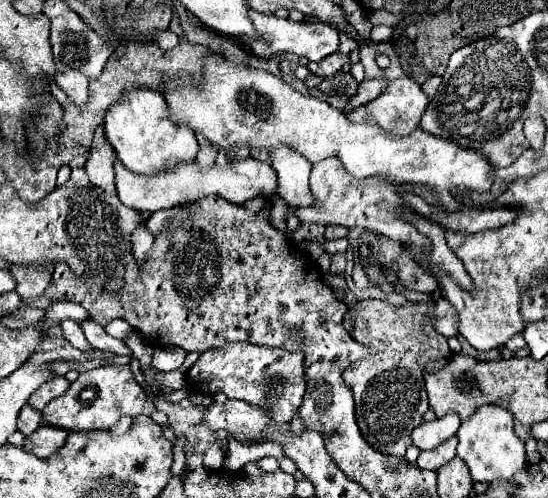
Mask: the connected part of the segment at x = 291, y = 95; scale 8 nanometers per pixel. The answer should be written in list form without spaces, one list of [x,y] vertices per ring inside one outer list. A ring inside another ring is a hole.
[[[206,54],[200,82],[190,74],[180,74],[180,84],[176,88],[164,88],[162,94],[168,102],[172,122],[192,128],[220,150],[236,146],[272,148],[284,144],[312,164],[336,156],[354,178],[382,176],[388,182],[420,182],[430,186],[440,196],[442,206],[458,206],[458,200],[450,196],[452,186],[486,192],[494,184],[494,168],[488,158],[476,150],[460,148],[422,128],[416,128],[412,136],[396,136],[370,122],[350,122],[346,114],[328,102],[304,96],[278,76],[266,70],[238,66],[222,54]]]

